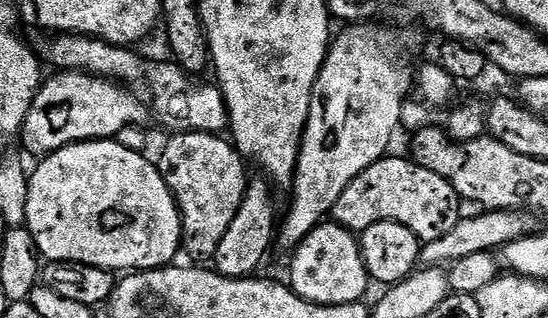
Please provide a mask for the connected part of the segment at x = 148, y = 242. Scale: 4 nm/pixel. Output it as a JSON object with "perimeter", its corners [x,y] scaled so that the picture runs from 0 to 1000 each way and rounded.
{"perimeter":[[[206,434],[199,440],[153,440],[139,453],[128,453],[120,465],[111,465],[93,478],[89,491],[75,506],[77,516],[64,541],[53,544],[51,563],[51,648],[47,651],[46,714],[55,720],[58,748],[66,761],[71,796],[86,821],[122,818],[141,830],[159,830],[161,836],[182,836],[203,849],[230,843],[223,849],[265,849],[270,843],[301,843],[312,827],[310,818],[332,780],[332,676],[325,667],[325,642],[318,629],[310,591],[299,572],[296,544],[288,535],[288,519],[279,500],[257,491],[254,469],[245,459],[214,453]]]}

